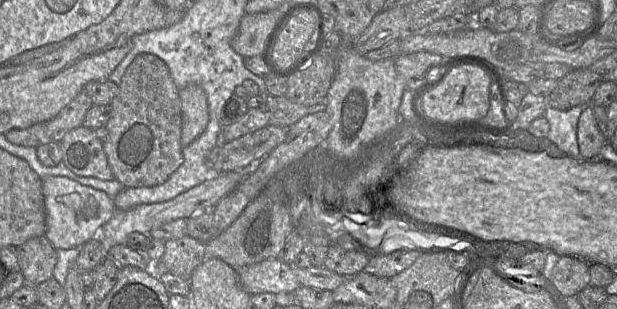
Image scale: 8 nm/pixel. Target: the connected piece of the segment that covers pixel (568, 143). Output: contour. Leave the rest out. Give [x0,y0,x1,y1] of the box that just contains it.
[543,105,585,159]

